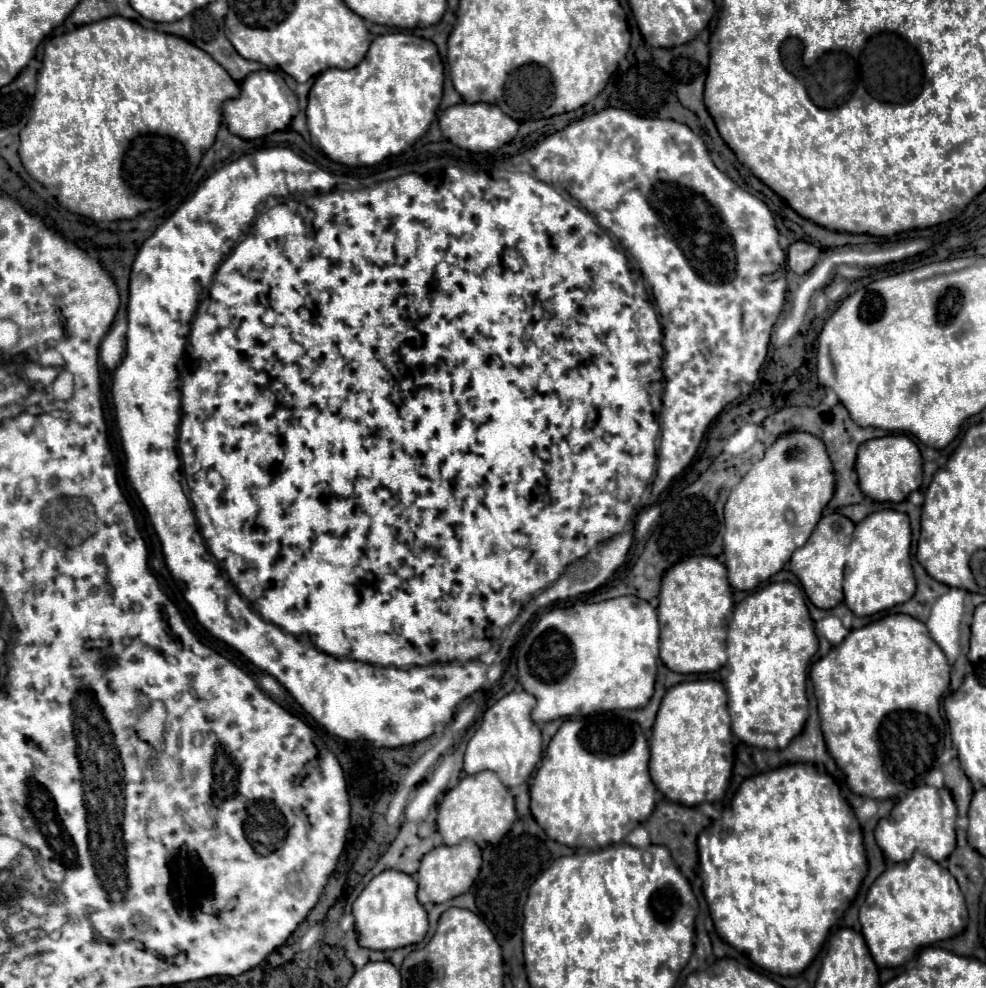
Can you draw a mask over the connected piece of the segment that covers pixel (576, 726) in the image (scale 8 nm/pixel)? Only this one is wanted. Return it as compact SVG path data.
M600 712L588 718L564 720L546 748L542 766L530 786L530 810L544 832L566 846L598 850L624 840L636 824L642 824L654 810L656 786L648 774L648 740L644 730L616 712Z

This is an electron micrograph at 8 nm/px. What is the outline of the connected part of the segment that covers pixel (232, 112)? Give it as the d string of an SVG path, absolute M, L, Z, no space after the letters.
M260 70L260 72L252 72L240 86L242 86L242 94L234 100L224 102L224 120L232 134L244 140L254 140L254 138L262 138L266 134L288 128L294 114L298 112L298 100L284 84L282 76L278 82L276 72Z

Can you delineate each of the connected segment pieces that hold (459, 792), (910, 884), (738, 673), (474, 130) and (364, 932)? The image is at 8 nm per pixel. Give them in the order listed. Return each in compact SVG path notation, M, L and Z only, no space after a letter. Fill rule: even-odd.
M478 772L474 776L462 774L458 786L446 792L444 800L438 808L438 832L444 844L452 846L462 840L472 840L476 844L498 844L502 836L510 830L512 822L516 820L514 796L512 792L500 782L494 772Z
M914 852L908 862L889 863L884 874L868 890L866 902L859 911L862 934L878 966L896 968L918 954L918 948L956 936L964 930L966 904L948 870L932 858Z
M772 582L746 596L734 608L726 646L728 662L719 673L728 692L732 732L750 746L784 748L808 718L806 670L818 650L802 588L792 582Z
M460 102L456 106L450 106L442 112L438 118L440 130L444 138L448 138L452 144L470 150L470 152L492 152L502 148L506 142L510 142L518 132L518 122L514 122L510 116L506 116L498 106L494 104L466 104Z
M384 870L374 876L352 904L360 946L370 950L396 950L420 944L428 932L428 916L416 898L416 880L398 870Z

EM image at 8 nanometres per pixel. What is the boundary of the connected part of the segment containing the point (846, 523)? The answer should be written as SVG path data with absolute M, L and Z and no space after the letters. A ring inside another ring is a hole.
M834 512L822 516L818 526L814 528L808 542L798 548L790 558L790 570L796 574L808 600L816 608L834 608L844 600L842 594L842 580L844 580L844 566L846 566L846 548L852 540L854 522L846 516Z

